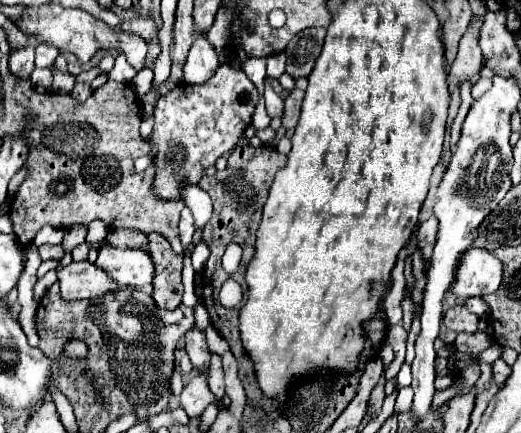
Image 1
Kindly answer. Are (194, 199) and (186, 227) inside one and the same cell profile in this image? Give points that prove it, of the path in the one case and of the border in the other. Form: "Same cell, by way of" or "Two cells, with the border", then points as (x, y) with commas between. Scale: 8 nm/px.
Two cells, with the border (185, 207), (189, 208), (189, 213), (191, 213), (191, 215), (193, 216), (195, 222), (195, 229)

